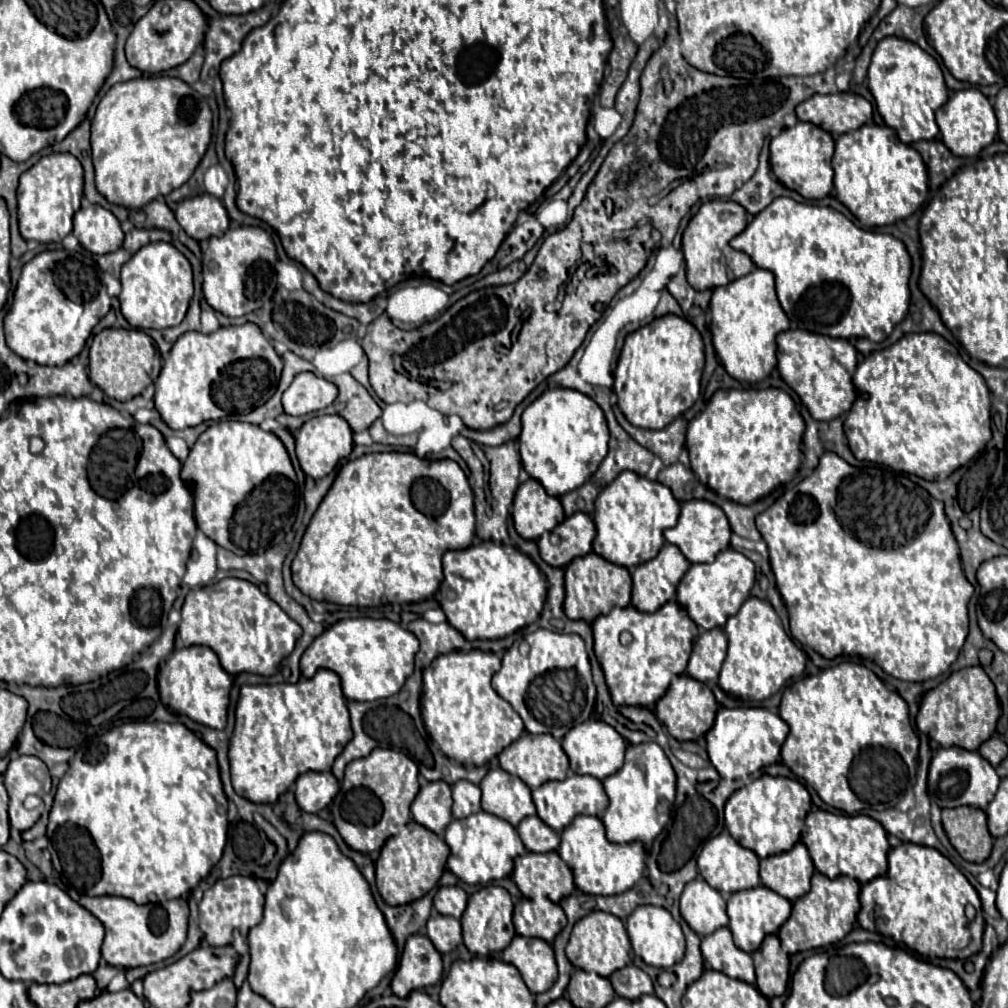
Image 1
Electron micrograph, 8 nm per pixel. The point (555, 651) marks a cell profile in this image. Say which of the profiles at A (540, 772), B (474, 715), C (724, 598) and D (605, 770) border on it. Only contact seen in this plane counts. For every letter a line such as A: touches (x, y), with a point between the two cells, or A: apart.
A: touches (543, 733)
B: touches (505, 699)
C: apart
D: touches (576, 725)

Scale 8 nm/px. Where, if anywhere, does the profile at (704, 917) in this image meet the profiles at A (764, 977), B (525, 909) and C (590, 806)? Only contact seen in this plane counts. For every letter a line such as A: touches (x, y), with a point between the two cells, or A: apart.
A: apart
B: apart
C: apart

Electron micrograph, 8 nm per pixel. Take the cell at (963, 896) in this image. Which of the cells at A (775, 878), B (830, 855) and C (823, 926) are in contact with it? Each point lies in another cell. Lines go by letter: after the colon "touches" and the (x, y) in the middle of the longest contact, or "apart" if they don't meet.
A: apart
B: touches (886, 870)
C: touches (859, 904)

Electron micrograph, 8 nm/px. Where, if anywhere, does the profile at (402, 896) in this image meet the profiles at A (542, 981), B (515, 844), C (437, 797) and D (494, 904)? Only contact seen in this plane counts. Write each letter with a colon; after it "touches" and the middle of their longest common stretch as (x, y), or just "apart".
A: apart
B: touches (449, 852)
C: touches (428, 829)
D: apart

